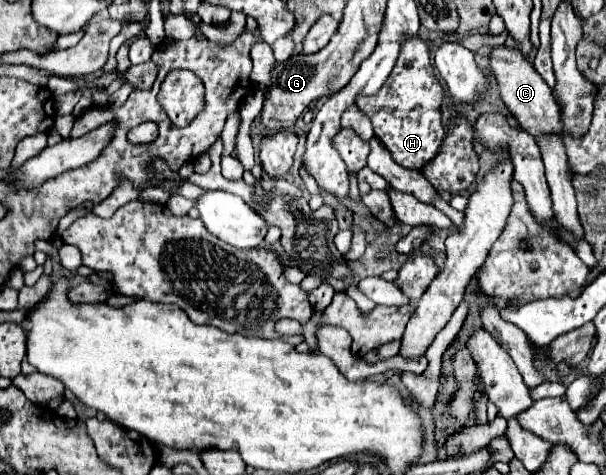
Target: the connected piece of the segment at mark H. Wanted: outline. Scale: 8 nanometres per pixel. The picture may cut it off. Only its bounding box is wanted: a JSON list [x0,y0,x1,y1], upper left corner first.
[356,36,444,170]

